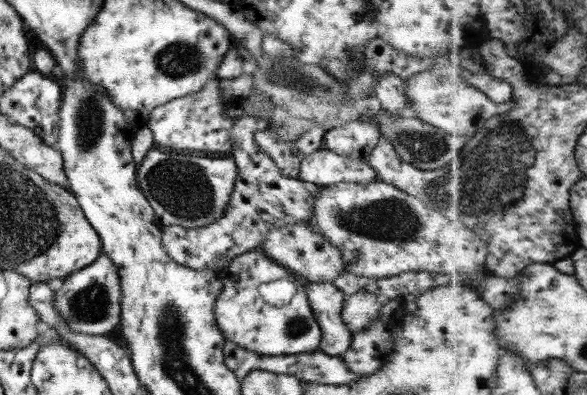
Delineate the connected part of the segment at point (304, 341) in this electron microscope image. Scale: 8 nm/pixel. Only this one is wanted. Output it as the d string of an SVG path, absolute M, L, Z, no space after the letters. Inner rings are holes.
M260 249L239 254L229 262L223 275L219 277L221 287L214 300L213 315L223 338L264 357L289 356L318 350L321 332L307 303L303 282L290 274L289 280L296 284L297 290L289 303L282 307L267 305L256 291L256 280L250 276L254 270L260 272L260 266L266 272L264 264L258 262L264 262ZM242 258L246 258L246 272L242 272Z

